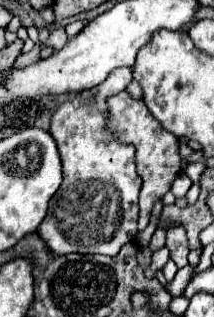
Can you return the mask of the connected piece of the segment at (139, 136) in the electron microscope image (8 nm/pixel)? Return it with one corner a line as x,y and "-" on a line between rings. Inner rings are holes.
128,91
116,93
112,97
106,99
106,107
108,107
108,131
122,143
132,145
136,149
136,169
138,175
142,177
144,185
140,191
140,219
138,219
138,231
142,231
148,221
150,221
150,211
152,207
170,191
172,181
182,173
182,157
178,153
180,147
180,139
166,131
150,113
150,109
146,107
144,101
136,101

